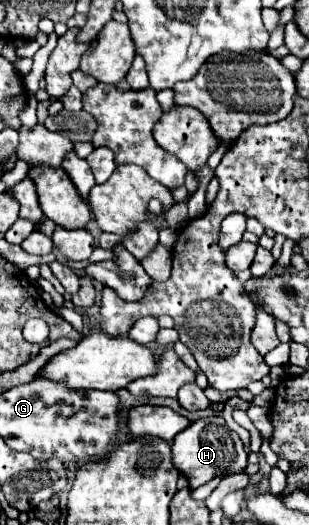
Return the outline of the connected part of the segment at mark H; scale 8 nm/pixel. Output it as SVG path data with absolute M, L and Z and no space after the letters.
M220 416L212 418L200 418L192 422L186 430L176 434L172 440L172 462L174 466L188 478L188 484L192 488L198 488L212 480L218 474L234 474L234 472L244 472L248 464L248 454L244 450L244 444L240 436L230 430Z

